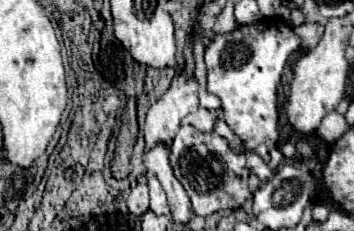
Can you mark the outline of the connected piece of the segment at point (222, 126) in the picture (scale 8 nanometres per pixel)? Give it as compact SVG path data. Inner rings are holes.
M221 117L215 121L215 129L213 129L213 131L215 131L217 135L225 137L225 139L227 139L227 141L229 141L229 143L231 143L231 145L237 149L237 151L245 151L245 153L247 153L247 149L243 147L241 139L239 139L239 137L237 137L237 135L235 135L231 129L229 129L229 125L227 125L227 123L225 123Z

